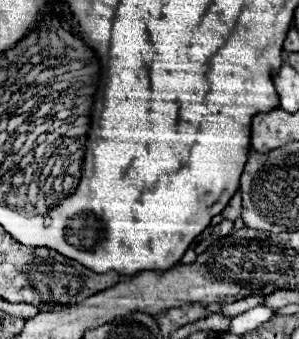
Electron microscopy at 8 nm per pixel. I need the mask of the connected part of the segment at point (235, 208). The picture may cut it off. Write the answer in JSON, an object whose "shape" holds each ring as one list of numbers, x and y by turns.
{"shape":[[239,190,233,194,233,200,229,200,227,208,223,210,223,216,229,220,237,220,241,216,241,192]]}

